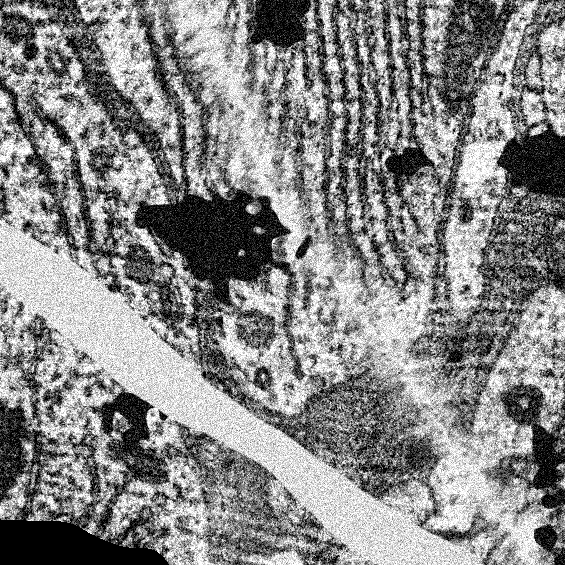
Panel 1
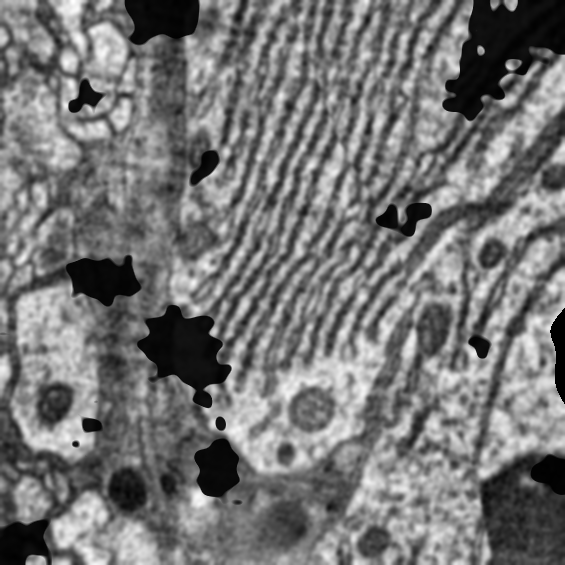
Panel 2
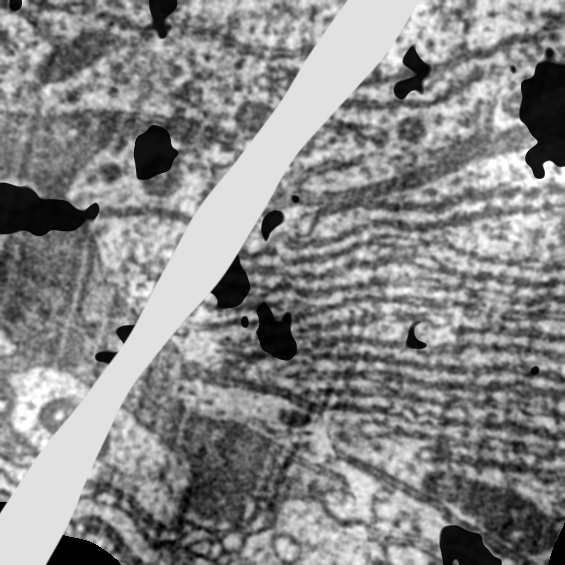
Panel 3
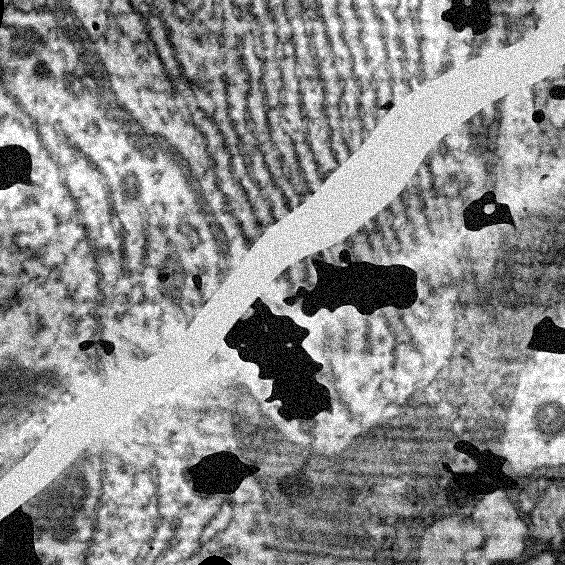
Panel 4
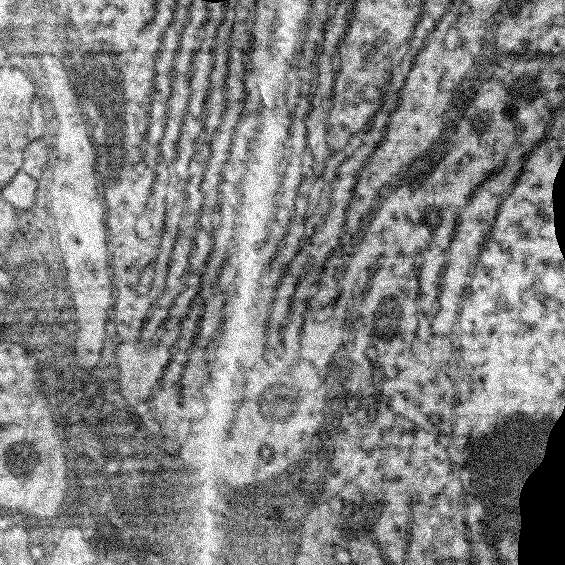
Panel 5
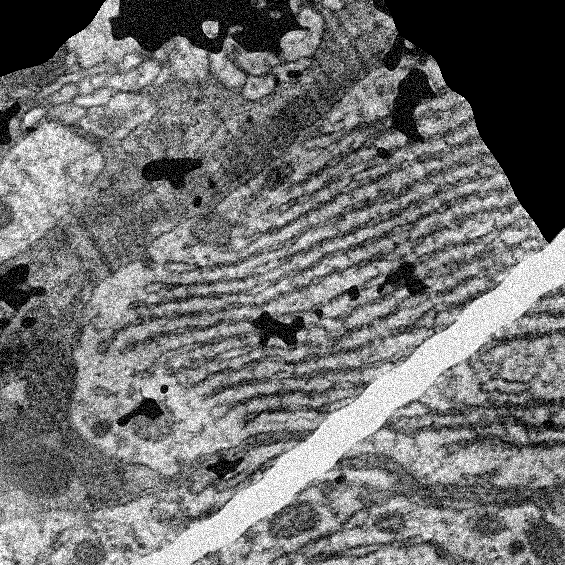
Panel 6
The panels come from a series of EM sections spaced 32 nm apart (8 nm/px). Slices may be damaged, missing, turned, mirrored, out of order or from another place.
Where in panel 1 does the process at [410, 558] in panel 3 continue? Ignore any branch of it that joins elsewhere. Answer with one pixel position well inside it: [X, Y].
[532, 109]

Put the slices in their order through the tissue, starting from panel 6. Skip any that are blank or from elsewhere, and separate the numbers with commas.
6, 2, 4, 5, 1, 3

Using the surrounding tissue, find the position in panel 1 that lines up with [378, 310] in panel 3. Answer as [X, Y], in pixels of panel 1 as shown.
[291, 181]

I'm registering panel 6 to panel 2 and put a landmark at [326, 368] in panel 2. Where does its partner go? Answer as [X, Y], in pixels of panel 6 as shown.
[193, 405]

